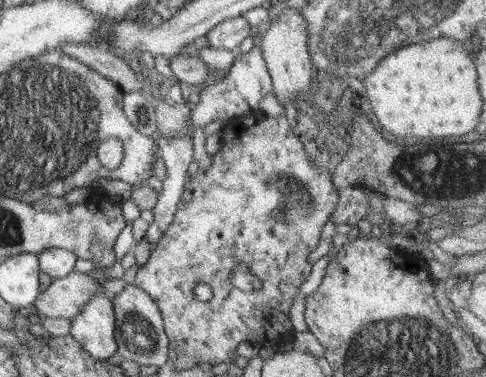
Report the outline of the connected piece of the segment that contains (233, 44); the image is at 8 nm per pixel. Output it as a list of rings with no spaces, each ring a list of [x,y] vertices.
[[[242,16],[219,22],[206,34],[206,38],[212,47],[221,48],[225,51],[237,51],[241,42],[254,33],[256,31]]]

